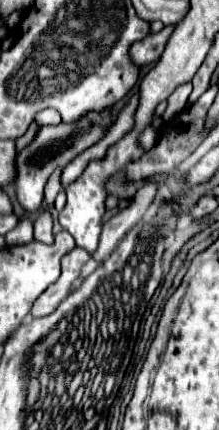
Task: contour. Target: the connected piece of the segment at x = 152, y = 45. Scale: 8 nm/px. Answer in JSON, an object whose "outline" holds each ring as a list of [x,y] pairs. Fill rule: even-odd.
{"outline":[[[167,25],[159,33],[151,33],[143,41],[133,43],[131,45],[131,59],[135,61],[135,65],[149,65],[149,63],[159,61],[173,29],[175,29],[175,25]]]}

